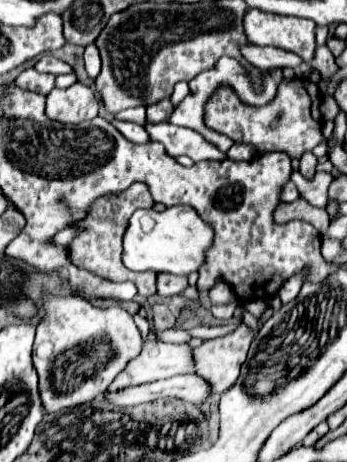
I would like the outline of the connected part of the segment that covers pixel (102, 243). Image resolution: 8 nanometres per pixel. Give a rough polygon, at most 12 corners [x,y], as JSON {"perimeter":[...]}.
{"perimeter":[[144,182],[100,196],[72,224],[68,258],[112,282],[156,292],[154,272],[122,264],[122,238],[154,200]]}

